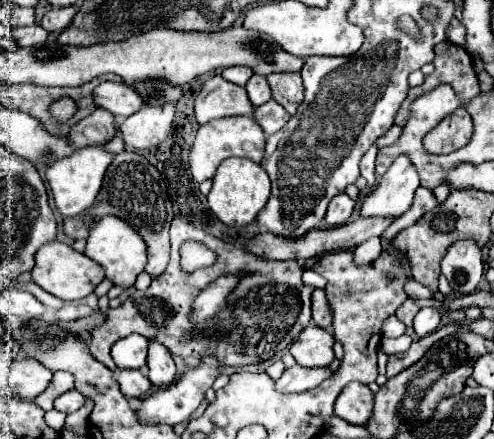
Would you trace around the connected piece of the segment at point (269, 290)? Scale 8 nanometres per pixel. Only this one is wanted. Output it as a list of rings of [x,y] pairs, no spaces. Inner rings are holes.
[[[176,216],[170,224],[170,240],[174,240],[174,250],[164,274],[152,280],[150,288],[142,292],[134,292],[126,302],[118,308],[110,308],[106,320],[92,330],[90,352],[96,360],[100,360],[110,370],[116,370],[116,364],[110,356],[110,348],[114,342],[122,340],[128,334],[144,334],[148,340],[156,340],[172,356],[180,358],[202,358],[214,356],[224,366],[248,366],[260,364],[274,358],[280,350],[288,348],[294,342],[294,328],[306,328],[310,322],[310,296],[314,292],[312,286],[302,282],[304,266],[298,260],[266,260],[248,252],[242,246],[234,246],[222,242],[204,230],[194,228],[188,220]],[[178,238],[198,238],[210,250],[218,254],[218,260],[212,268],[196,270],[186,274],[178,268]],[[220,276],[240,276],[236,286],[236,302],[228,302],[224,310],[220,310],[210,326],[210,332],[194,332],[194,324],[190,322],[192,304],[196,296],[216,278]],[[144,302],[150,302],[144,306]],[[154,314],[154,318],[146,318]]]

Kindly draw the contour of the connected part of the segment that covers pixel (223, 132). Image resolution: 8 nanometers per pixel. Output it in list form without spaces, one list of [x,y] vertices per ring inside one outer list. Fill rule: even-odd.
[[[230,116],[230,118],[212,120],[212,122],[200,126],[196,140],[192,144],[192,156],[190,156],[192,176],[196,182],[210,180],[210,178],[214,178],[220,162],[226,158],[232,158],[232,156],[248,158],[248,160],[260,164],[260,160],[264,158],[264,144],[266,144],[266,136],[264,136],[262,128],[256,124],[256,120],[250,116]]]

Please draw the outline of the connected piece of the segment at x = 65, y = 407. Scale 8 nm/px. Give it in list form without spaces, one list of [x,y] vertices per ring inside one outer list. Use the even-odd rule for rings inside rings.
[[[68,390],[60,398],[56,398],[56,402],[54,402],[54,408],[60,410],[60,412],[64,412],[64,414],[76,412],[82,406],[84,406],[84,396],[78,390]]]

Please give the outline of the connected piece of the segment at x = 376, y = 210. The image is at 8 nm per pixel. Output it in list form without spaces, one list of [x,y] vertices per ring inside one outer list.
[[[398,156],[388,172],[380,178],[378,186],[366,196],[360,216],[398,218],[410,206],[416,188],[420,186],[418,172],[406,156]]]

